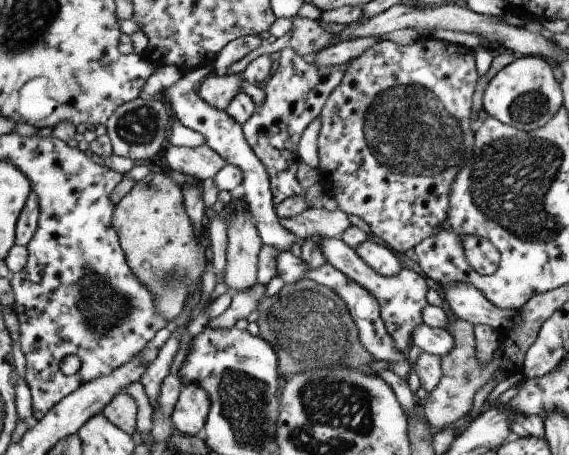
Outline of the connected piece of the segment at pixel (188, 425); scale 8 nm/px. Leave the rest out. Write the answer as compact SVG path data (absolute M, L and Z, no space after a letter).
M199 383L183 386L179 403L173 411L174 427L185 435L202 435L211 411L211 397Z

